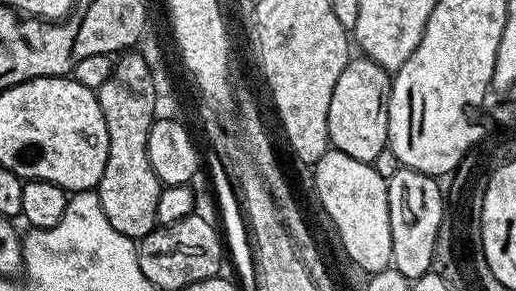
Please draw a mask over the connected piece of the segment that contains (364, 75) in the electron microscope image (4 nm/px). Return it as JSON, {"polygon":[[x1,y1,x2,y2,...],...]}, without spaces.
{"polygon":[[365,56,351,57,344,72,340,72,340,80,336,80,336,88,332,88,332,104,328,104,328,136,333,149,352,156,352,160,371,164,376,160,376,156,380,156,382,150,387,149,390,140,388,136,388,104,390,103,391,85,391,71]]}

